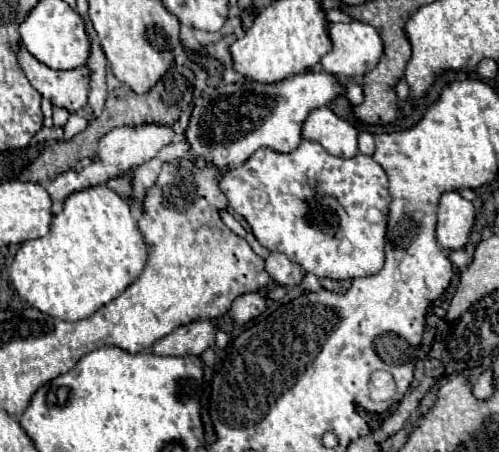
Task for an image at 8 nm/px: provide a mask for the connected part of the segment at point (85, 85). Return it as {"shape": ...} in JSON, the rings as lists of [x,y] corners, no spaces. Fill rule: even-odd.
{"shape":[[[25,48],[17,52],[17,58],[31,86],[43,98],[51,100],[53,106],[65,108],[67,112],[79,112],[87,104],[91,80],[91,70],[87,66],[75,70],[53,70],[41,64]]]}

